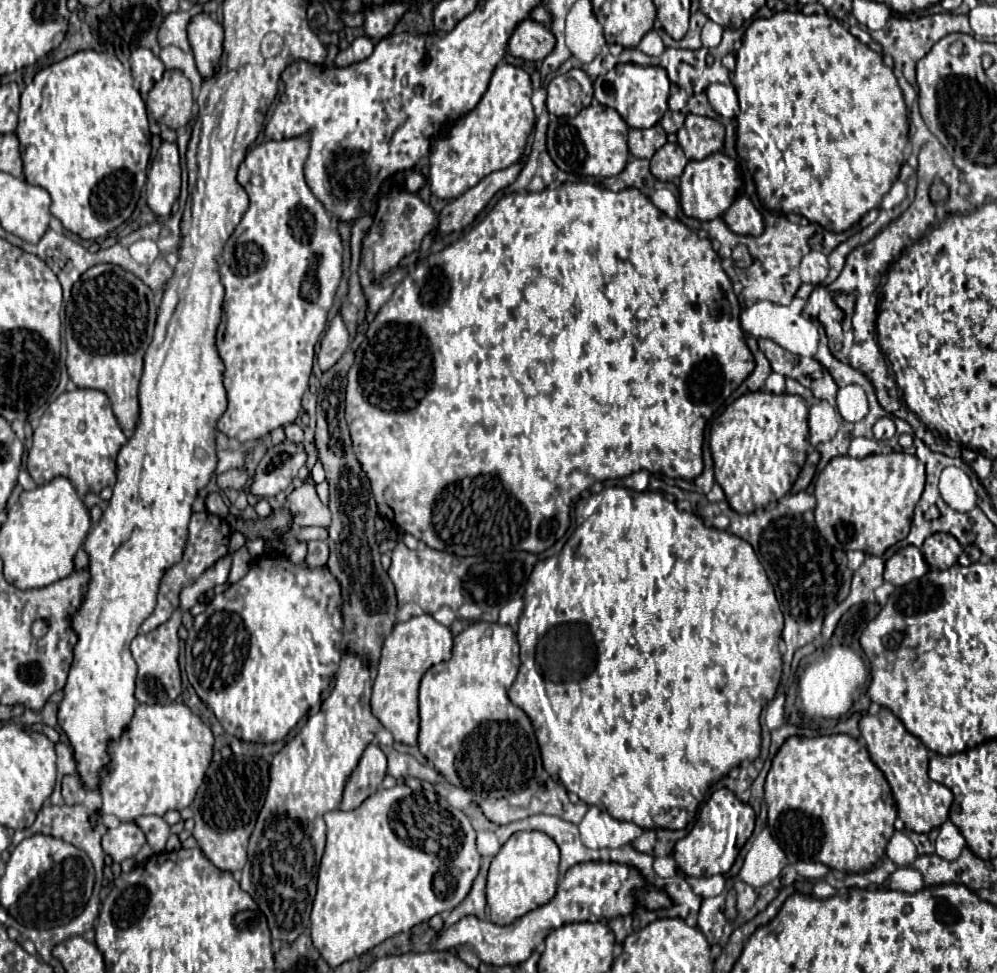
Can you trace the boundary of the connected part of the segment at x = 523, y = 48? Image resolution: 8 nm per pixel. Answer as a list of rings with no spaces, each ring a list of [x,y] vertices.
[[[523,19],[513,35],[509,37],[507,51],[513,57],[529,59],[529,61],[543,61],[555,47],[555,37],[545,25],[539,25],[531,19]]]

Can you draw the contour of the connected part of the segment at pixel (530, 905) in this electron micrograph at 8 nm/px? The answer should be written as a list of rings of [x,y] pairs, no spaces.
[[[541,831],[513,833],[501,851],[493,857],[487,877],[489,919],[497,925],[509,925],[525,913],[545,905],[555,897],[559,879],[559,847]]]

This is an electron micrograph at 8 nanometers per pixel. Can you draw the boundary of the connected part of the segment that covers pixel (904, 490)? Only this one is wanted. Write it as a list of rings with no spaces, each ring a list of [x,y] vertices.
[[[893,451],[893,453],[879,453],[879,455],[867,455],[863,459],[853,459],[849,455],[833,457],[827,467],[817,475],[815,479],[815,523],[819,533],[827,539],[827,543],[841,551],[863,551],[867,555],[883,555],[885,549],[895,545],[897,541],[905,539],[911,527],[913,509],[917,501],[921,499],[925,485],[925,465],[909,453]]]

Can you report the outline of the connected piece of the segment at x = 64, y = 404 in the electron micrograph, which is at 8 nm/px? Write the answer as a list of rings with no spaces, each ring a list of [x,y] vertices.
[[[75,389],[61,393],[43,413],[33,433],[33,447],[27,457],[27,471],[37,485],[53,477],[67,477],[77,493],[99,493],[103,487],[115,485],[115,457],[127,443],[107,395],[97,389]]]

